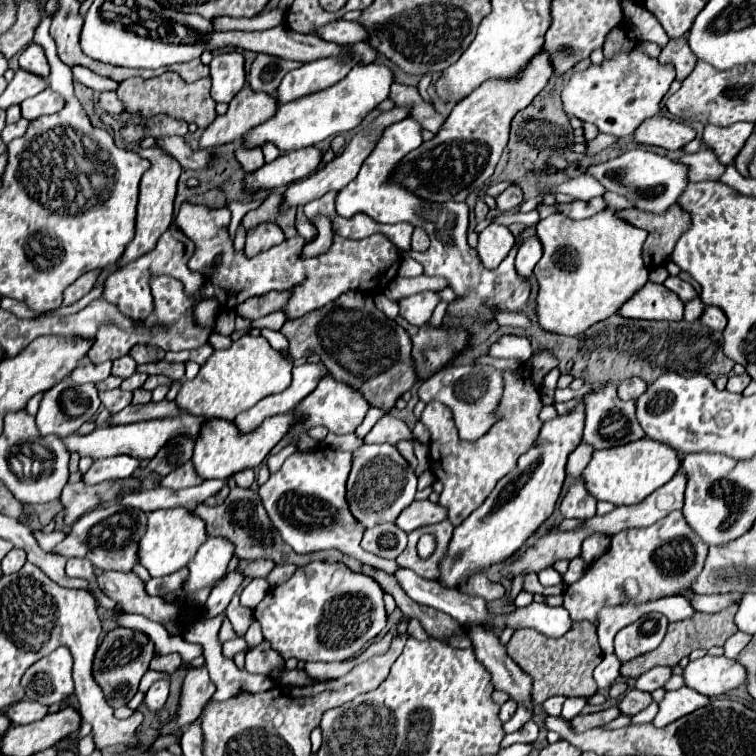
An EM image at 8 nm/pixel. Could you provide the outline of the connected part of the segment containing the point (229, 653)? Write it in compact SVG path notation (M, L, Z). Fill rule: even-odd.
M238 637L238 639L232 639L232 641L228 641L228 643L224 643L224 657L228 657L228 659L234 659L234 655L236 653L240 653L240 651L246 651L248 649L248 643L246 643L246 639L244 637Z

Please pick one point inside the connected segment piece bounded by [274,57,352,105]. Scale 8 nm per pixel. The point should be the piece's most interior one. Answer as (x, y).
(323, 73)

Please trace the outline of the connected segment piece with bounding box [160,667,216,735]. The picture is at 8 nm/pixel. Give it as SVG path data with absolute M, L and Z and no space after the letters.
M192 667L186 673L184 683L182 683L178 711L172 721L164 723L164 727L160 729L160 735L174 733L176 729L184 729L192 721L196 721L200 717L202 709L206 707L206 703L210 701L210 697L214 695L214 691L216 691L216 685L210 681L208 669L206 667Z

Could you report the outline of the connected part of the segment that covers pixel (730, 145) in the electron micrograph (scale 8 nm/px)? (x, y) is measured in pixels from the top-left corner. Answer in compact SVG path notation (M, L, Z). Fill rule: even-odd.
M732 123L728 127L716 127L716 125L706 125L704 129L704 143L718 155L720 161L724 161L726 165L732 163L740 149L744 147L744 143L748 141L748 137L754 131L754 123Z

